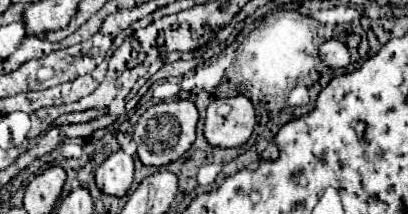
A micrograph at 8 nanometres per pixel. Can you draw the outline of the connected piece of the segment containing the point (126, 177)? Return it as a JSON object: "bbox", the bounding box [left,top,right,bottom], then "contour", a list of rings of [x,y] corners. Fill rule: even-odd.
{"bbox":[95,150,133,196],"contour":[[[123,150],[113,152],[97,170],[95,170],[97,188],[111,196],[125,196],[133,184],[133,156]]]}

